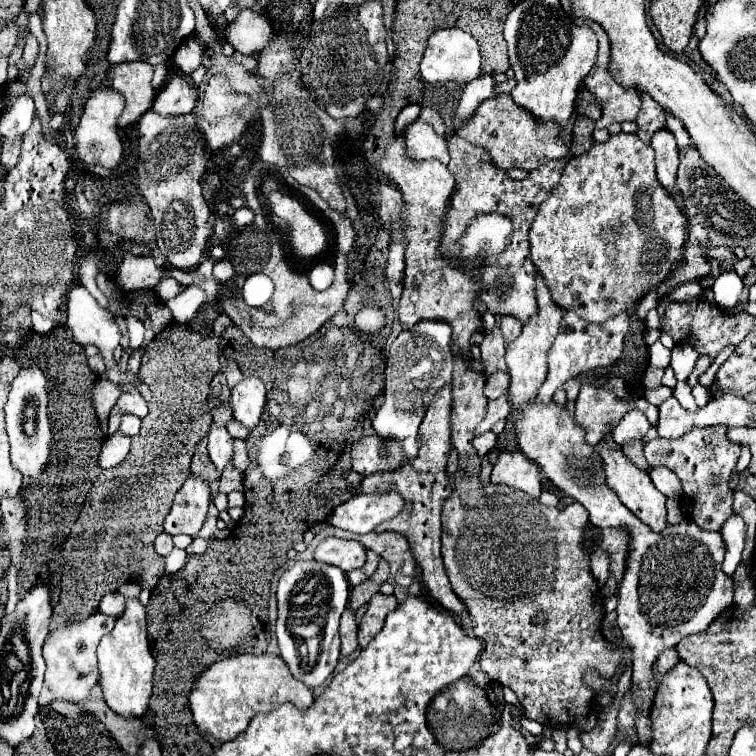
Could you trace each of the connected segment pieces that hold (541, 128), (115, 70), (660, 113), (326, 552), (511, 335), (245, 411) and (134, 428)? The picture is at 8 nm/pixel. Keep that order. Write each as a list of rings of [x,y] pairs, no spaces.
[[[497,94],[477,106],[471,120],[463,124],[457,134],[471,144],[477,144],[491,152],[493,162],[503,168],[523,168],[523,170],[535,170],[543,162],[565,158],[569,154],[569,144],[561,140],[561,130],[553,122],[535,122],[529,112],[519,110],[515,104],[511,104],[509,94]]]
[[[123,62],[111,68],[111,84],[125,98],[125,112],[119,118],[121,128],[137,122],[151,108],[155,98],[151,78],[153,66],[147,62]]]
[[[641,94],[641,100],[643,100],[643,104],[641,104],[641,110],[639,110],[637,120],[635,120],[635,124],[637,124],[637,136],[645,144],[649,144],[651,136],[657,130],[665,128],[665,110],[651,96],[647,96],[647,94]]]
[[[327,538],[315,550],[315,560],[333,564],[345,572],[361,568],[365,564],[365,546],[357,540]]]
[[[501,316],[501,330],[505,332],[505,342],[513,342],[517,338],[517,334],[521,334],[521,322],[513,316]]]
[[[245,376],[231,388],[229,404],[233,410],[233,418],[253,430],[261,418],[265,406],[265,386],[255,376]]]
[[[125,414],[123,420],[121,420],[121,426],[119,426],[119,430],[123,434],[127,434],[127,436],[139,434],[139,428],[141,428],[141,418],[133,416],[133,414]]]

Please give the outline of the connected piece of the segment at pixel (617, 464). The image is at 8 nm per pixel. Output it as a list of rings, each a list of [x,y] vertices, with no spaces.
[[[605,450],[601,452],[601,458],[607,486],[617,494],[617,498],[653,532],[661,532],[663,528],[667,528],[667,508],[665,508],[667,498],[653,486],[649,474],[639,470],[621,450]]]

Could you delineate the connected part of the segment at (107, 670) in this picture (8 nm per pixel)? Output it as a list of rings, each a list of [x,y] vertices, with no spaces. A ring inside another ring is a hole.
[[[137,598],[127,600],[123,616],[115,622],[115,628],[101,640],[97,648],[97,658],[101,672],[99,684],[103,688],[103,698],[107,706],[123,718],[143,716],[153,692],[155,658],[151,656],[145,630],[145,606]]]

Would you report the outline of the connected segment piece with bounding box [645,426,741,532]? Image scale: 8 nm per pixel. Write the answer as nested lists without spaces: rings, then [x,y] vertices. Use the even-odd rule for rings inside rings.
[[[709,426],[709,428],[695,428],[695,432],[689,432],[681,436],[681,440],[665,440],[665,438],[655,438],[645,444],[645,458],[649,462],[649,468],[655,466],[667,466],[671,472],[677,474],[677,478],[683,484],[683,494],[685,501],[682,501],[685,512],[689,520],[693,520],[701,530],[721,530],[721,526],[733,516],[733,490],[729,488],[731,472],[735,470],[735,464],[739,460],[741,446],[731,442],[727,438],[727,428],[723,426]]]

